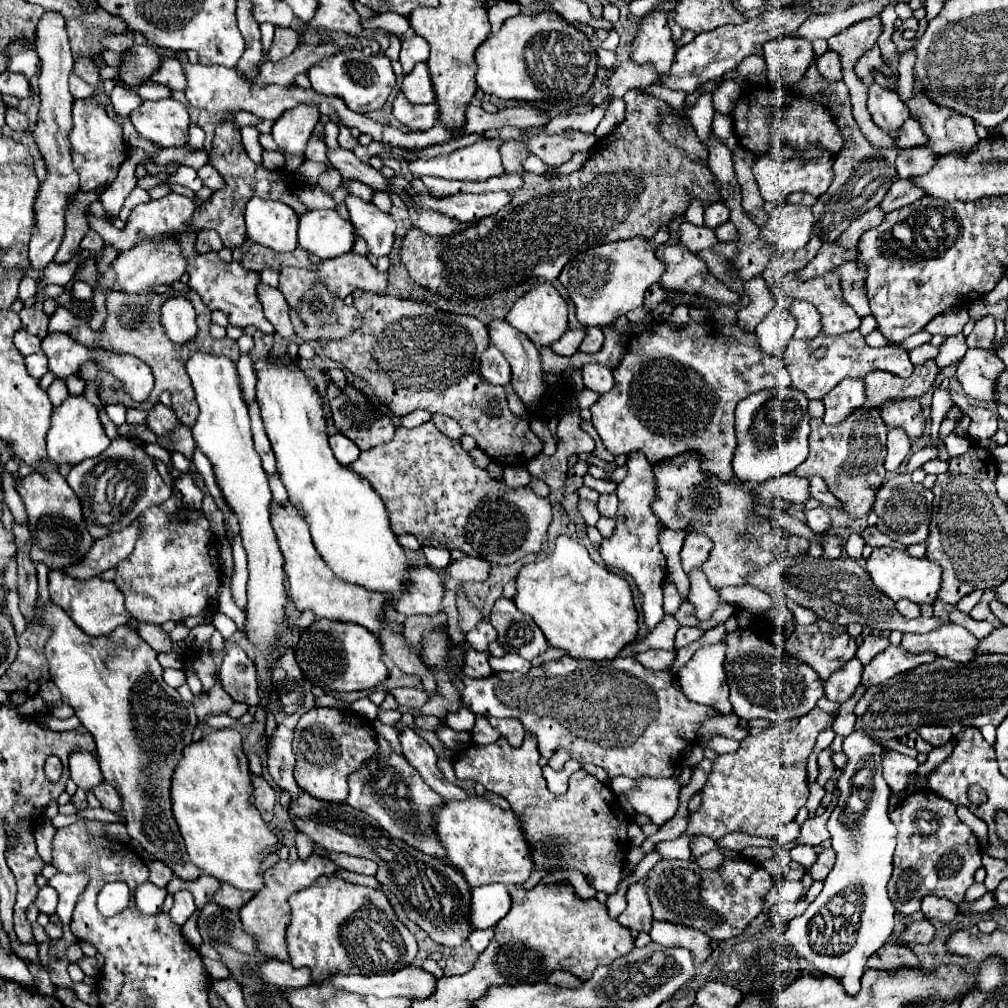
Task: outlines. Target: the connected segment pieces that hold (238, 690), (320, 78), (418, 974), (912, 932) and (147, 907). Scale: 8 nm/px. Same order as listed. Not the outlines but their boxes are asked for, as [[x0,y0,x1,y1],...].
[[218,646,259,707],[308,50,396,114],[326,968,436,998],[902,918,936,944],[136,884,166,914]]

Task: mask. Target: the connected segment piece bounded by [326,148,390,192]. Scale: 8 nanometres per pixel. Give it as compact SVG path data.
M328 148L326 154L328 154L330 164L332 164L336 170L340 170L340 174L342 174L344 178L360 180L360 182L368 184L372 190L390 192L390 190L388 190L388 180L386 180L378 170L374 170L370 164L362 164L362 162L354 156L354 152L344 150L344 148Z

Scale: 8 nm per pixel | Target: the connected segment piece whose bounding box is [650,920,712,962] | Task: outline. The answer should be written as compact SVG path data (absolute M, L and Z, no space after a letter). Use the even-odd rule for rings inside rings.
M654 920L650 936L656 944L662 944L666 948L680 946L680 948L692 950L692 954L696 956L696 962L704 962L712 954L712 948L710 948L712 940L704 932L690 926L672 924L666 920Z

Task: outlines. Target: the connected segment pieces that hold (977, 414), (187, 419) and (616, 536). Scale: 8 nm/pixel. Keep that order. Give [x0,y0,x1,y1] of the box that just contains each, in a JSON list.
[[952,392,998,440],[68,290,210,424],[600,452,666,634]]

